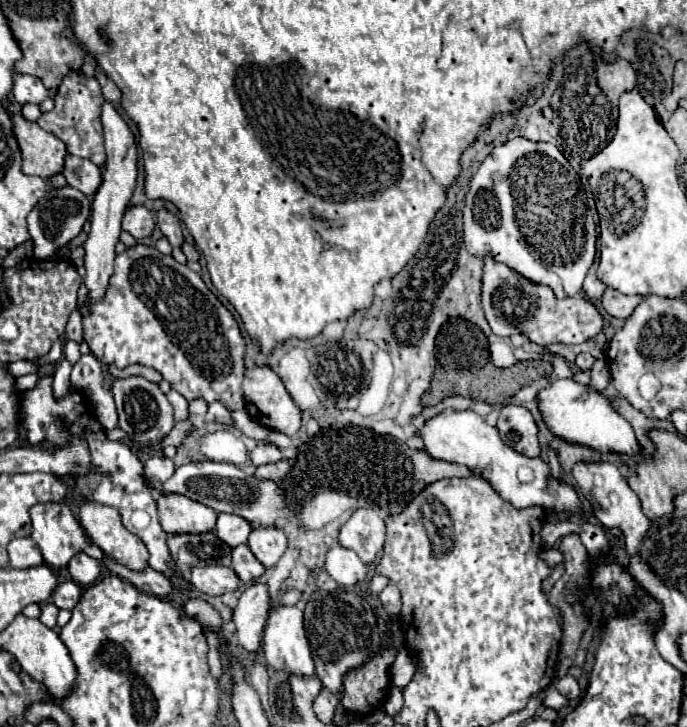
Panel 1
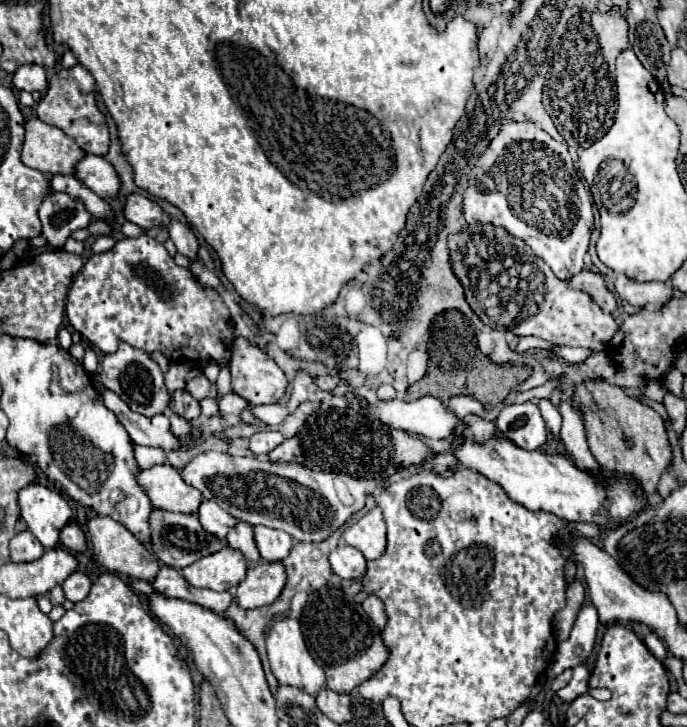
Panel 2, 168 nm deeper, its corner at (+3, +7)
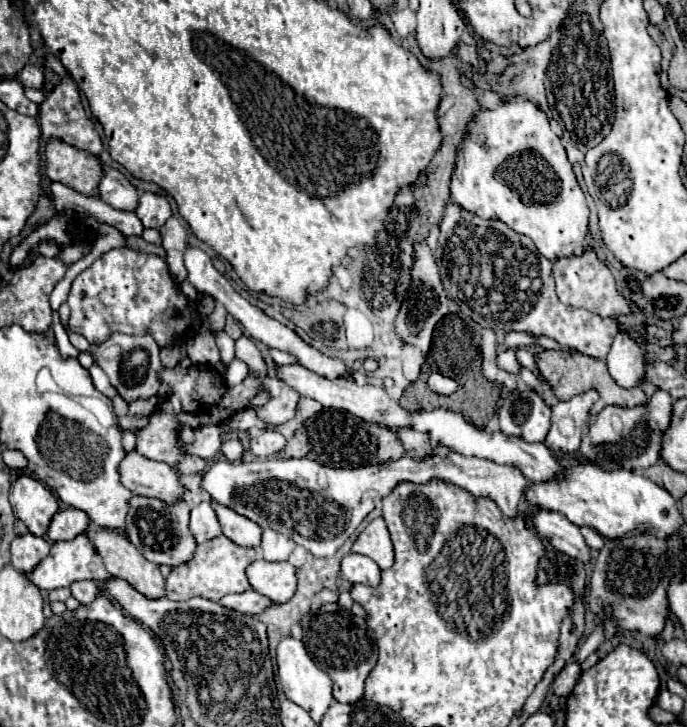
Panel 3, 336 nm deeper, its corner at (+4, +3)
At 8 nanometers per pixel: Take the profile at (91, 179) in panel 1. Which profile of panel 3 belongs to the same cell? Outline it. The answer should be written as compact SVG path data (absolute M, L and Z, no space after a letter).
M106 167L100 181L100 199L118 211L134 211L138 207L136 187L116 169Z

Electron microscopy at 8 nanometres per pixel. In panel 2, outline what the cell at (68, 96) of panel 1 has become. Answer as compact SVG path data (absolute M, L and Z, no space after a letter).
M75 65L71 69L59 69L49 77L49 89L45 97L37 103L35 109L37 117L53 127L63 129L69 137L77 141L77 145L85 153L93 155L107 155L109 151L109 127L107 121L103 119L105 115L101 113L97 105L97 85L91 73L83 65Z

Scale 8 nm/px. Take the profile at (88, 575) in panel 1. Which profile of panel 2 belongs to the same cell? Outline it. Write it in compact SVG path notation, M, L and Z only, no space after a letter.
M69 523L67 527L61 529L61 543L67 551L79 555L79 553L85 553L87 551L87 541L85 541L85 533L75 525L75 523Z

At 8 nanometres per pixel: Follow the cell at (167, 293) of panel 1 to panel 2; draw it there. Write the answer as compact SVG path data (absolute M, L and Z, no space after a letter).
M147 235L119 239L113 249L91 255L69 289L65 311L75 331L79 331L81 337L85 337L103 355L115 353L119 343L129 343L145 353L161 351L171 363L197 363L205 367L207 363L215 361L219 367L231 365L235 327L223 297L215 289L201 285L189 269L179 267L173 261L159 241Z

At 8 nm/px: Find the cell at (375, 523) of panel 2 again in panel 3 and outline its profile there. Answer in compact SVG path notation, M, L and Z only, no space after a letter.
M376 517L356 539L352 545L354 553L366 555L378 563L380 569L390 569L394 565L394 549L390 541L390 533L382 517Z

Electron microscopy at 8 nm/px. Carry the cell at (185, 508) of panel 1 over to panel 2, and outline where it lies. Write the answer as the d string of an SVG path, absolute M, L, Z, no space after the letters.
M155 465L139 473L139 485L149 495L151 505L173 513L197 513L203 495L187 485L171 465Z

